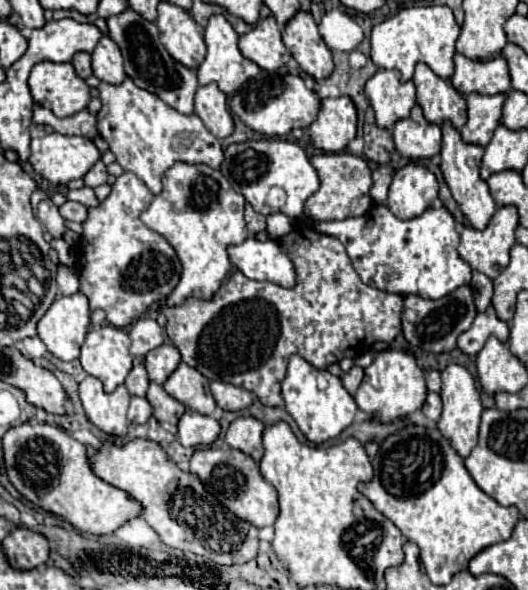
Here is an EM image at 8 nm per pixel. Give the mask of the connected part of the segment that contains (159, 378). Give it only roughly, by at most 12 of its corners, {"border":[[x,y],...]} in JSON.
{"border":[[164,343],[146,355],[150,381],[162,385],[178,367],[180,353]]}

